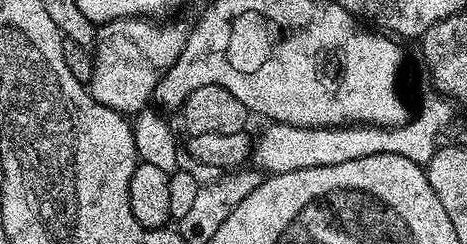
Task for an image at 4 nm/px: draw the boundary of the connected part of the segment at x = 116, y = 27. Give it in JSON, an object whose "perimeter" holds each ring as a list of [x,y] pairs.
{"perimeter":[[[145,17],[112,19],[97,27],[97,41],[92,48],[93,72],[87,84],[90,95],[103,105],[126,117],[136,116],[150,106],[155,85],[175,65],[190,33],[181,23],[161,23]]]}

